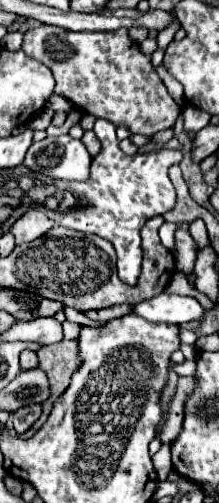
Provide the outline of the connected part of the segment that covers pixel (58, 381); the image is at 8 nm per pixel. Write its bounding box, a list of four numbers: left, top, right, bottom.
[20,340,81,439]

